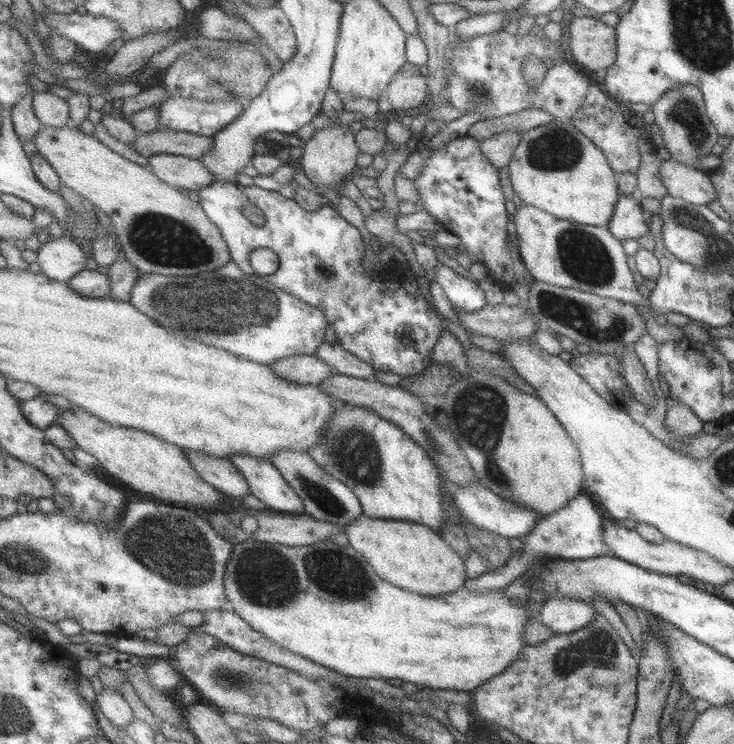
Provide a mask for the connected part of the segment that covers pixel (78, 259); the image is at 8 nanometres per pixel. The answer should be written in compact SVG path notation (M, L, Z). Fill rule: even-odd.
M60 238L44 244L39 250L38 263L42 272L64 283L88 269L86 250L73 238Z

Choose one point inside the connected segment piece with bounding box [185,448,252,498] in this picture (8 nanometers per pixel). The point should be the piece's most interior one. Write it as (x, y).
(222, 472)

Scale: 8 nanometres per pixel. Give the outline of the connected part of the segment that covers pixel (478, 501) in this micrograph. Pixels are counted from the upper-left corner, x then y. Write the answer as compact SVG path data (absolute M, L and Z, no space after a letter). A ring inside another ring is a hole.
M482 482L460 487L454 495L460 513L469 522L480 529L488 529L508 538L526 538L527 534L532 532L532 529L538 524L538 521L545 517L534 509L518 505L518 503L514 503L514 501L507 498L502 498Z

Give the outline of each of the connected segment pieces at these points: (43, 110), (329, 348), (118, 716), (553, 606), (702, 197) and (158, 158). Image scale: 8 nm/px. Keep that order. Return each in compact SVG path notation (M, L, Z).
M41 91L35 94L35 109L48 127L68 127L71 121L71 104L66 99L51 91Z
M330 323L326 340L320 346L317 356L326 361L330 367L334 367L336 373L373 380L374 374L378 370L371 363L362 360L362 358L359 358L356 354L352 354L350 351L346 348L346 345L341 343L340 338L338 338L335 325Z
M104 688L100 695L97 695L97 703L101 711L115 725L115 727L130 727L136 721L136 714L126 697L114 688Z
M556 596L547 599L538 617L555 634L566 634L590 624L596 613L591 603L568 596Z
M663 160L659 166L660 176L667 194L683 198L690 204L706 205L717 198L710 180L710 171L686 166L675 160Z
M157 154L148 158L152 170L172 186L201 192L217 180L215 174L202 159L177 154Z

